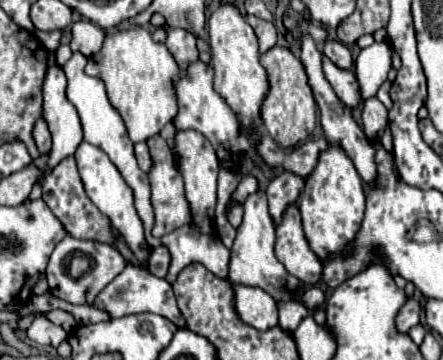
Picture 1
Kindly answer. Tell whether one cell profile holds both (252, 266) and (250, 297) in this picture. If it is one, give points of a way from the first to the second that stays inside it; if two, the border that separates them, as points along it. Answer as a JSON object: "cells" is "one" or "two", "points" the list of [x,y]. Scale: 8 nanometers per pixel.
{"cells":"two","points":[[233,285],[262,288],[277,303]]}

